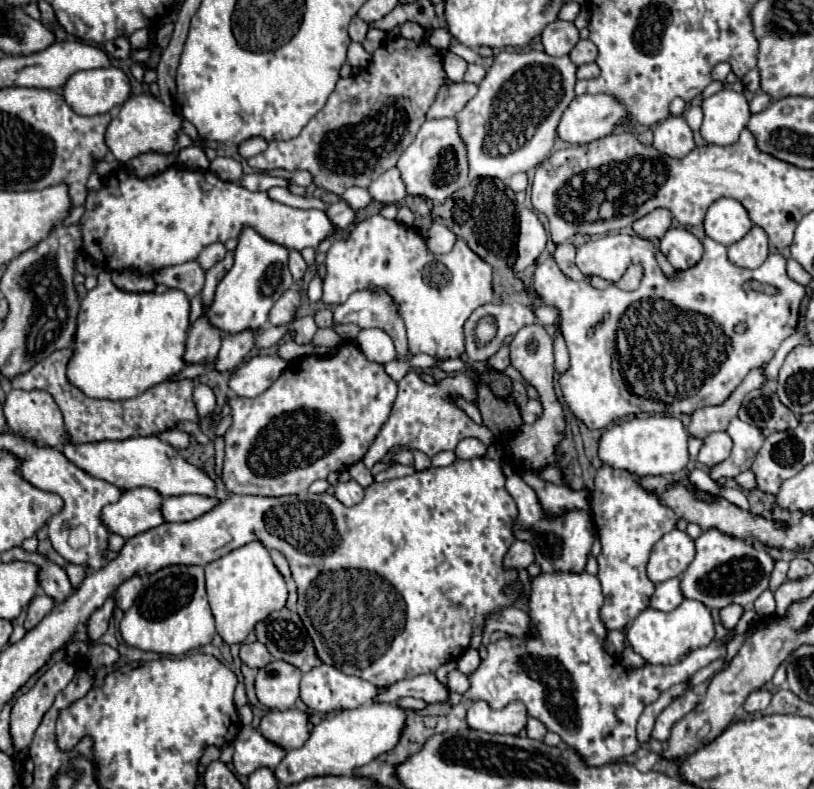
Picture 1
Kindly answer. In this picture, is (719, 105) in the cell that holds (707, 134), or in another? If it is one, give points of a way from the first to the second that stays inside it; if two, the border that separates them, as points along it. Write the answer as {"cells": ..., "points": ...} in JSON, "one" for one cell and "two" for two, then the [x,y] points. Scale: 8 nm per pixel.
{"cells":"one","points":[[713,128]]}

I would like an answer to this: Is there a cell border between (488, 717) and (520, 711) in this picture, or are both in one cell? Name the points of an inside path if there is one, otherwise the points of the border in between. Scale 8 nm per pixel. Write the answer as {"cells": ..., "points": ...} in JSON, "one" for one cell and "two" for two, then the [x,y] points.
{"cells":"one","points":[[505,719]]}

